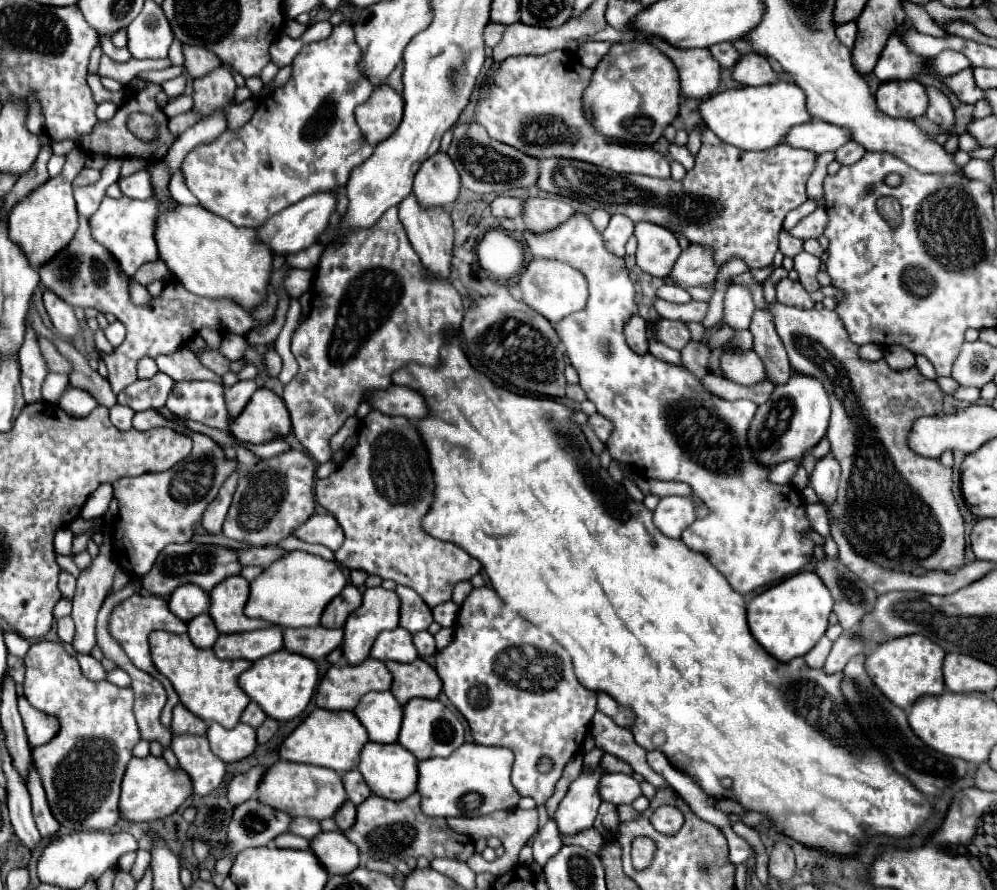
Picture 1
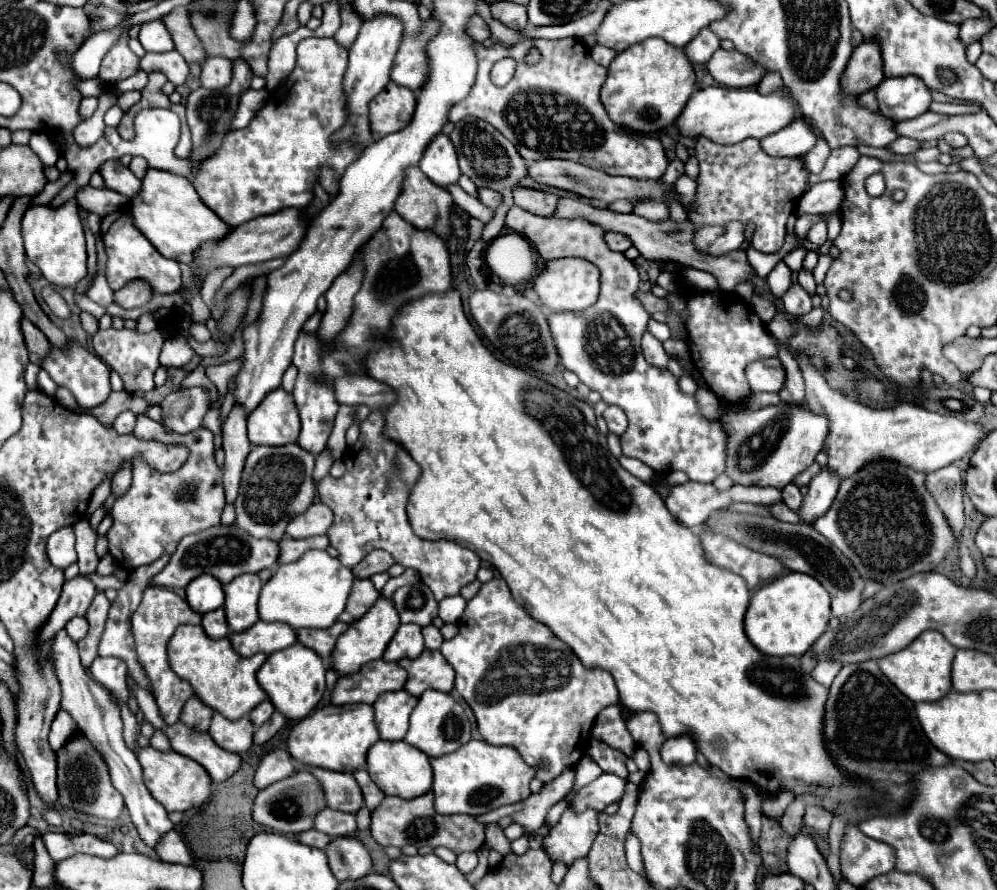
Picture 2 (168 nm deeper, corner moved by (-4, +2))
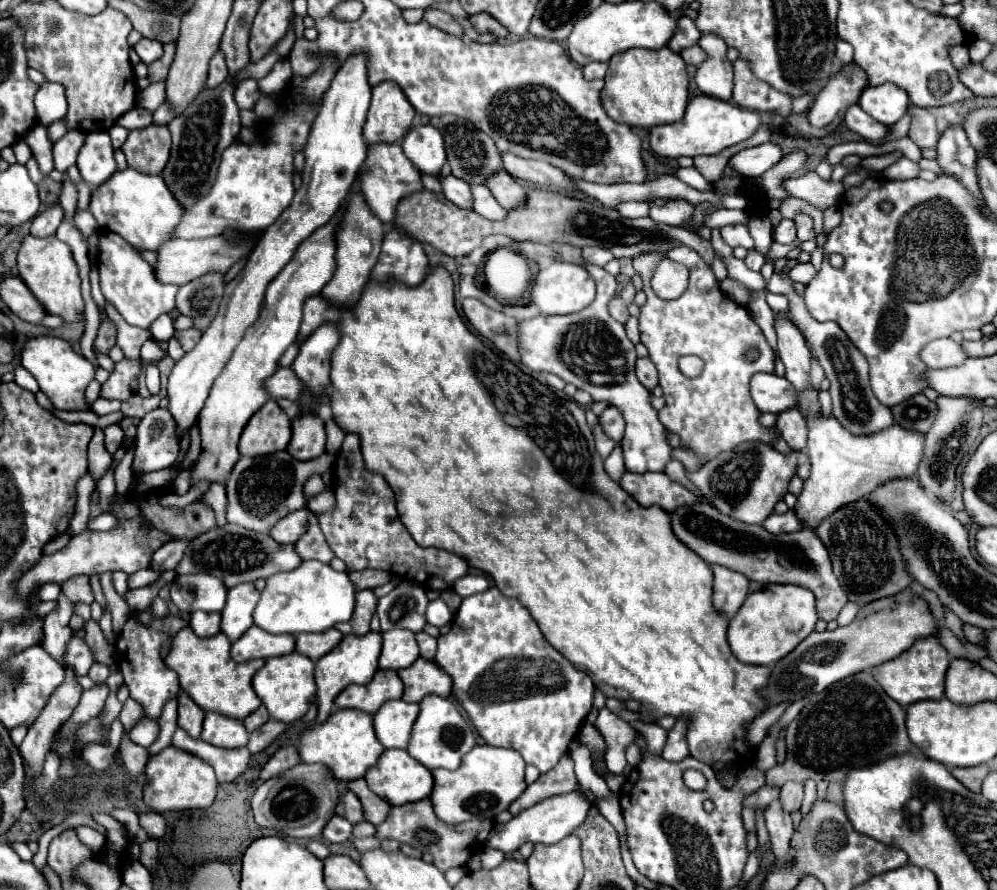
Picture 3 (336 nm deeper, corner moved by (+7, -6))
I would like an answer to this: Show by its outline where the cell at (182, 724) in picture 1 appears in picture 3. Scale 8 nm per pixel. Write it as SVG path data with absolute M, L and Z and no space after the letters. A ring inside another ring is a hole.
M188 694L178 696L178 726L188 732L188 736L198 738L202 732L202 720L204 720L204 710L192 702Z

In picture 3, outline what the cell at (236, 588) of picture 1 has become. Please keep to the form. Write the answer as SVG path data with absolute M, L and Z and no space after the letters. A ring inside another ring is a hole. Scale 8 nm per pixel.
M250 582L238 584L228 590L226 606L222 610L220 630L228 636L230 642L236 642L252 626L252 612L258 598L260 592Z

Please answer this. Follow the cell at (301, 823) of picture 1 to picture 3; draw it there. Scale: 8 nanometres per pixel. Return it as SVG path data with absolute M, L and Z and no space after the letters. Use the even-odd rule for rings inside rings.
M332 816L322 830L322 838L328 842L346 842L352 836L352 824L346 818Z

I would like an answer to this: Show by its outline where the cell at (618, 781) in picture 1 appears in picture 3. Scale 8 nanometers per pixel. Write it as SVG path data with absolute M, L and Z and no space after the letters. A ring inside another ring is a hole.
M578 790L568 792L568 794L560 794L560 796L552 796L548 800L542 800L540 804L534 804L532 808L526 808L524 812L520 812L518 816L514 816L508 824L494 824L492 834L486 840L488 848L498 848L502 852L514 852L518 850L524 842L542 842L542 844L556 844L562 838L570 836L572 830L576 830L588 816L588 810L592 808L592 802Z

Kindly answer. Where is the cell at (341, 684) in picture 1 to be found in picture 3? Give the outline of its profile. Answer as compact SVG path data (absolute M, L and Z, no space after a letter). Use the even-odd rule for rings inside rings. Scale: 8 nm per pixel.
M378 670L368 684L364 686L350 684L348 688L344 688L336 696L334 706L336 708L356 708L368 714L376 714L384 702L398 700L402 696L402 688L404 684L394 670Z

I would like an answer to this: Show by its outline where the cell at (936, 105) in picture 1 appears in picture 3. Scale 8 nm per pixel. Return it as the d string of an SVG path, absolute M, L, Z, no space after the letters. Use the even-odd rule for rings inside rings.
M948 126L940 136L937 146L936 160L938 164L952 176L960 178L960 182L974 194L980 196L980 188L976 182L974 162L976 150L968 140L962 126Z

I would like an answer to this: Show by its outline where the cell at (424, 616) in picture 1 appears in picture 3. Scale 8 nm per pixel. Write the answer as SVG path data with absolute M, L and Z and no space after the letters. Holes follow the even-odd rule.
M402 582L390 594L378 600L378 616L382 632L406 628L420 632L426 624L426 590L416 582Z

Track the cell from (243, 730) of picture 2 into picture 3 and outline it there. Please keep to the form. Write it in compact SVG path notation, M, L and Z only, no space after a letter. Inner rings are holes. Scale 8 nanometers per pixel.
M208 712L200 738L218 748L244 748L248 742L248 732L240 720Z

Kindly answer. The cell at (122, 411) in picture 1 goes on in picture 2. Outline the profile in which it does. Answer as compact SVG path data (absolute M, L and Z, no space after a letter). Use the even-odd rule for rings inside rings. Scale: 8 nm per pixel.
M121 412L115 422L113 422L113 428L119 432L119 434L131 434L133 428L135 428L135 414L133 412Z

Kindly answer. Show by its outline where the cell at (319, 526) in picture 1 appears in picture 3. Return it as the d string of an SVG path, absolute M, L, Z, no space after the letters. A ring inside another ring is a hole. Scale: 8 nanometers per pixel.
M308 508L290 512L288 516L284 516L284 520L276 524L276 528L272 528L270 536L278 544L294 544L308 530L308 516L310 516Z

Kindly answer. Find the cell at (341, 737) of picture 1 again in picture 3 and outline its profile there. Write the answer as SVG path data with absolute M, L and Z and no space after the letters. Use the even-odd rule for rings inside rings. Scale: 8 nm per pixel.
M334 710L326 722L314 724L300 734L298 742L300 760L306 764L322 764L330 770L332 778L338 782L348 782L362 778L370 766L374 766L384 752L380 742L376 740L372 728L372 716L360 710Z

